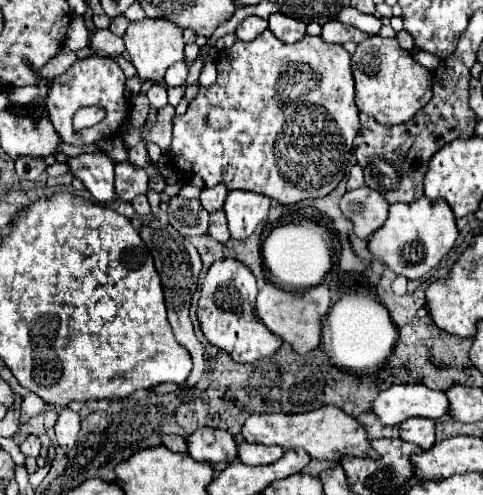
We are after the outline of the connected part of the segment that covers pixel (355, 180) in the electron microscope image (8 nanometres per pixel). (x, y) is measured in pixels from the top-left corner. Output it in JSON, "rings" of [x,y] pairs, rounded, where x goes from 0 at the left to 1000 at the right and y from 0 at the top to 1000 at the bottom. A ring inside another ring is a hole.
{"rings":[[[735,333],[735,337],[727,341],[723,366],[718,366],[718,382],[731,386],[731,382],[752,378],[752,374],[756,374],[756,366],[752,366],[752,337],[747,337],[747,333]]]}

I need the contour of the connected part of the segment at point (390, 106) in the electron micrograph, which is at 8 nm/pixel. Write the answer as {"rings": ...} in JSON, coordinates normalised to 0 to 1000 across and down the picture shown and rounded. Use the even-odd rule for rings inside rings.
{"rings":[[[785,71],[760,75],[739,91],[727,115],[727,139],[735,156],[739,220],[793,253],[826,253],[847,244],[896,196],[892,147],[872,135],[839,99],[830,99],[818,77]]]}

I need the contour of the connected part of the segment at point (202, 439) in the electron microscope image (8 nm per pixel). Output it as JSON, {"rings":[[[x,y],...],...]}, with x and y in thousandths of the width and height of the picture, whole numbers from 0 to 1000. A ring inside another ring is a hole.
{"rings":[[[420,863],[391,887],[391,919],[424,935],[482,935],[491,931],[491,895],[474,871]]]}

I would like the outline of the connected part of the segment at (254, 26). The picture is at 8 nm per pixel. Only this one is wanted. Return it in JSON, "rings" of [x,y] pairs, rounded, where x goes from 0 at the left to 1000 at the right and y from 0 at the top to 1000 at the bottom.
{"rings":[[[511,34],[495,55],[491,55],[491,75],[499,83],[524,83],[528,75],[536,75],[549,59],[553,59],[553,42],[540,34]]]}

